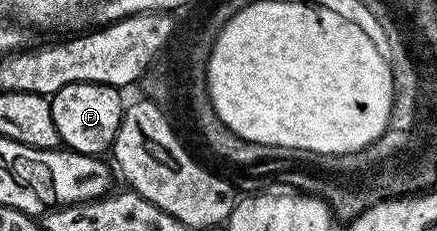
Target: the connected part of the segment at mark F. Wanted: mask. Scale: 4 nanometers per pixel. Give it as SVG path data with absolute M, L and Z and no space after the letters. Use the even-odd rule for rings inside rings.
M71 83L51 96L54 129L58 129L61 144L69 151L83 155L103 156L113 146L120 122L123 121L126 100L117 88L101 83Z

